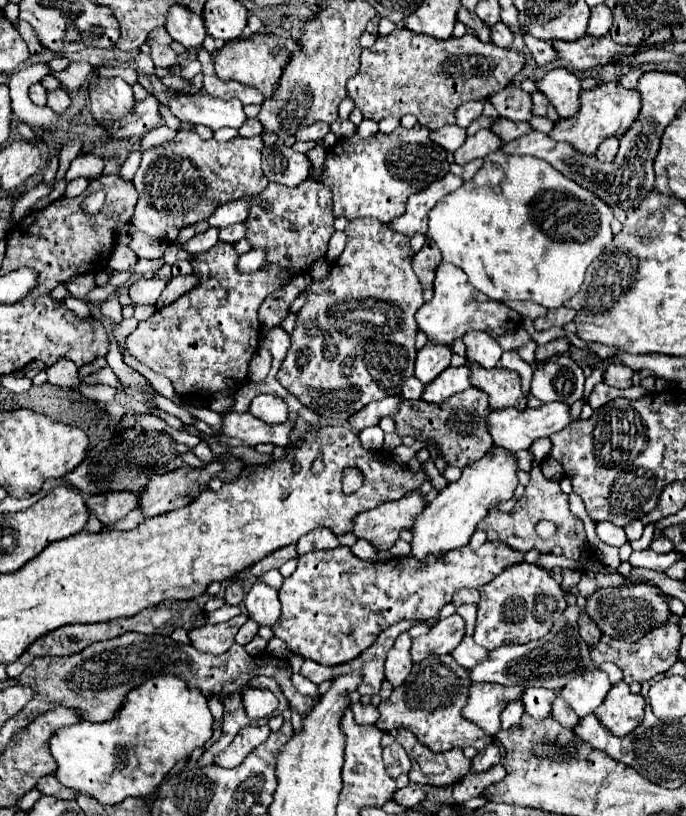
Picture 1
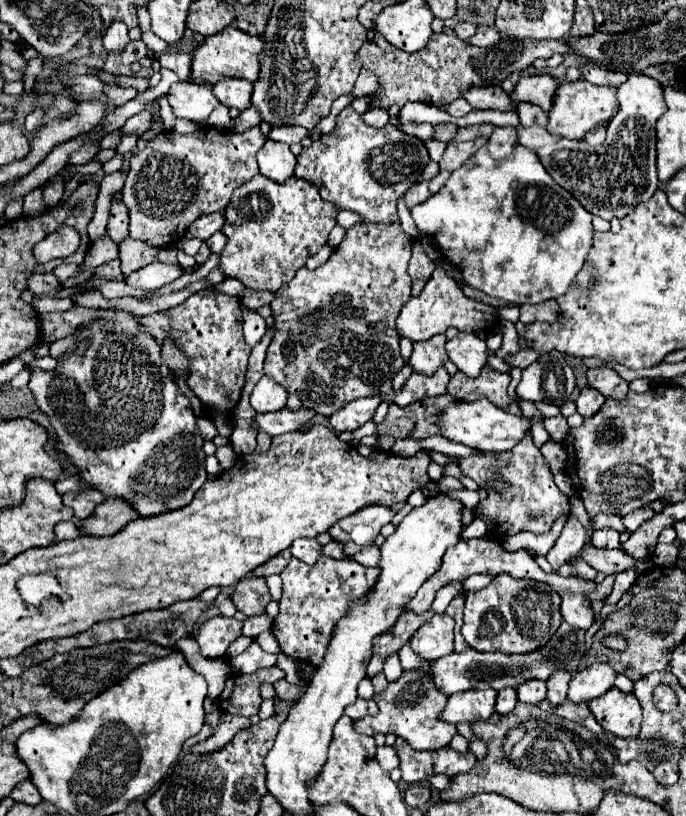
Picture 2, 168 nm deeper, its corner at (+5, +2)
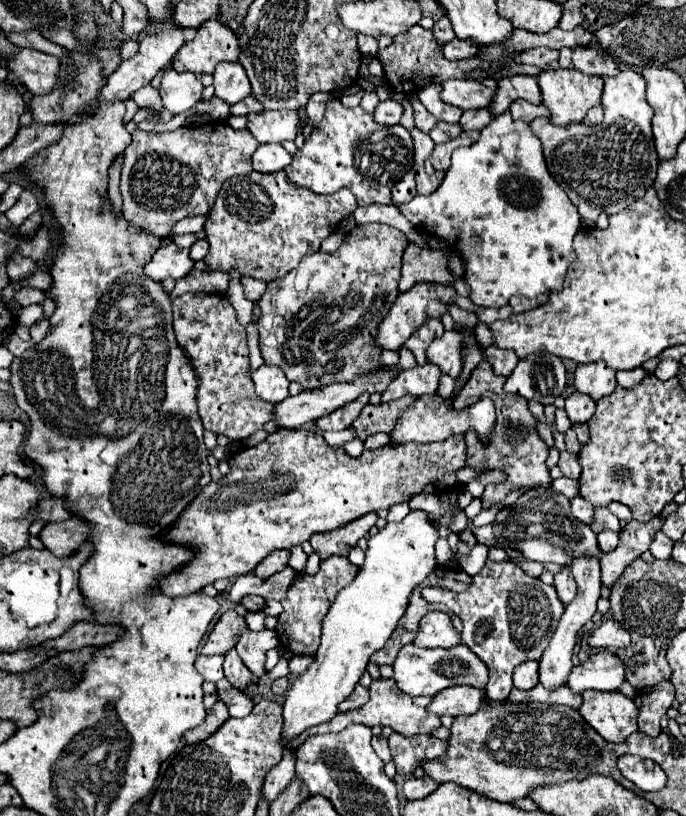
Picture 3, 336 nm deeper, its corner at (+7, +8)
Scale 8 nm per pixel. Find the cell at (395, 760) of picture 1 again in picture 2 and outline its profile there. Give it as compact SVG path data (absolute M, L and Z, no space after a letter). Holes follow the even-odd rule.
M384 744L384 746L378 746L376 760L378 760L378 764L380 764L386 772L390 772L390 770L398 768L398 764L400 764L396 750L394 750L392 746L386 746L386 744Z

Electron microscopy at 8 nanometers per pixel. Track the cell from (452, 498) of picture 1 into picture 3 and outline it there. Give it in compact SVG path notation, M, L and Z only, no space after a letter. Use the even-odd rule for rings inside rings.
M410 512L402 522L386 524L368 538L364 564L358 568L356 578L338 592L324 618L322 644L314 654L314 662L292 682L290 690L286 692L282 714L284 748L288 748L288 742L302 734L302 730L328 722L336 716L338 704L352 694L368 666L370 656L378 652L392 636L398 620L408 608L412 590L436 568L436 540L438 530L428 520L426 512Z

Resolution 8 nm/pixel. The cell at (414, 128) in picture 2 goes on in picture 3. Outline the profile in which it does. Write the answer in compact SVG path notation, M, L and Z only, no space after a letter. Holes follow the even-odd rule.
M384 100L384 102L380 102L378 106L376 106L376 110L372 112L372 116L374 116L374 120L378 122L378 124L384 124L384 126L394 126L394 124L398 124L400 122L400 118L402 118L402 106L398 104L398 102L394 102L394 100Z

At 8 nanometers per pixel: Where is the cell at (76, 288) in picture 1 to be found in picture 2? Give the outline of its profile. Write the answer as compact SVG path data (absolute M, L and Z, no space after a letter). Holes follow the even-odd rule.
M52 272L34 274L28 280L28 290L32 290L36 296L52 296L62 290L62 282Z

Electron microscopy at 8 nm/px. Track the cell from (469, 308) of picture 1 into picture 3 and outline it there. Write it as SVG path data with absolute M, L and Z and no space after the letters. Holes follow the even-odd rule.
M418 284L412 290L400 294L396 298L396 302L390 306L390 312L384 316L382 324L378 326L378 334L374 338L374 342L378 344L378 348L382 350L398 350L402 348L402 344L428 320L428 318L440 318L448 308L446 302L452 302L456 296L456 292L450 286L442 286L442 284Z

